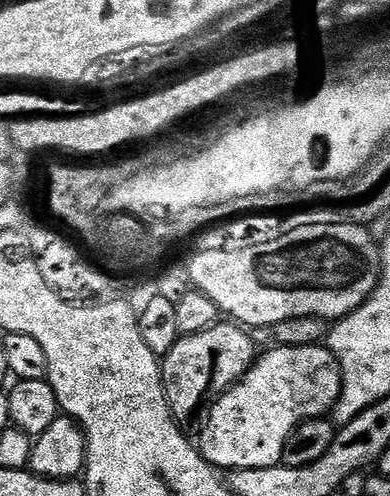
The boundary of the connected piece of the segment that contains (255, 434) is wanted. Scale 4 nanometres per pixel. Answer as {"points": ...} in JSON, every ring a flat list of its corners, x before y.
{"points":[[310,344,309,346,293,346,292,348,285,348,282,346,271,346,267,353,260,355,248,369,247,373,237,381,230,390,220,394,218,400,210,405,209,411,206,413,207,425,203,428,203,433,197,439,197,447,203,456,216,469,224,470,238,470,241,468,276,468,281,463,283,455,283,443,289,438,289,434,294,430,298,424,303,423,304,420,313,420,316,418,323,418,334,409,335,403,339,400,339,395,343,389,343,375,339,369,339,364,335,360,335,355,331,353,330,348,320,346,317,344]]}

